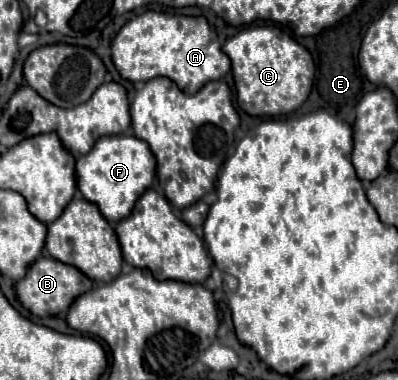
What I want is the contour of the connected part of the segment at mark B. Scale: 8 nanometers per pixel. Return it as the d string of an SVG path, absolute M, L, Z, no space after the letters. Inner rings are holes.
M42 256L28 268L26 276L20 282L16 282L16 294L22 306L26 306L32 314L44 318L44 316L58 316L60 312L66 312L78 296L90 290L88 284L92 284L92 280L76 266L58 262L50 256Z

